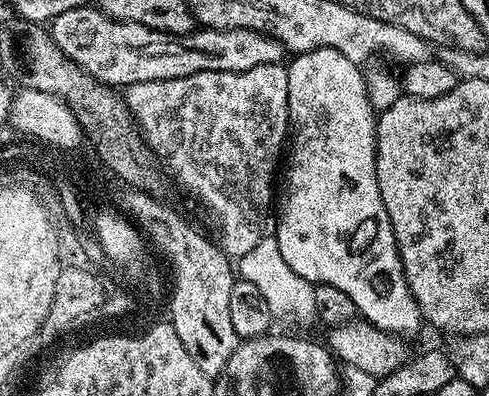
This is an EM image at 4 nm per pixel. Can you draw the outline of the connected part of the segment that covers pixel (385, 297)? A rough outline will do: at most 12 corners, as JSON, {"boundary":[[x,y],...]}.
{"boundary":[[292,57],[282,262],[379,330],[422,319],[362,69]]}

